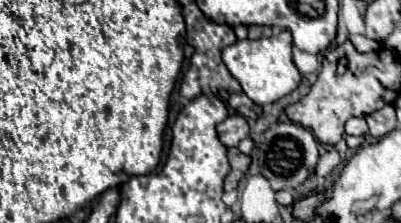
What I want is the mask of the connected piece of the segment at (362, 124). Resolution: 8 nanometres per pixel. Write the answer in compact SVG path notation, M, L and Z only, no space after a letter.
M351 118L345 124L345 133L351 136L365 136L369 132L367 122L363 118Z

